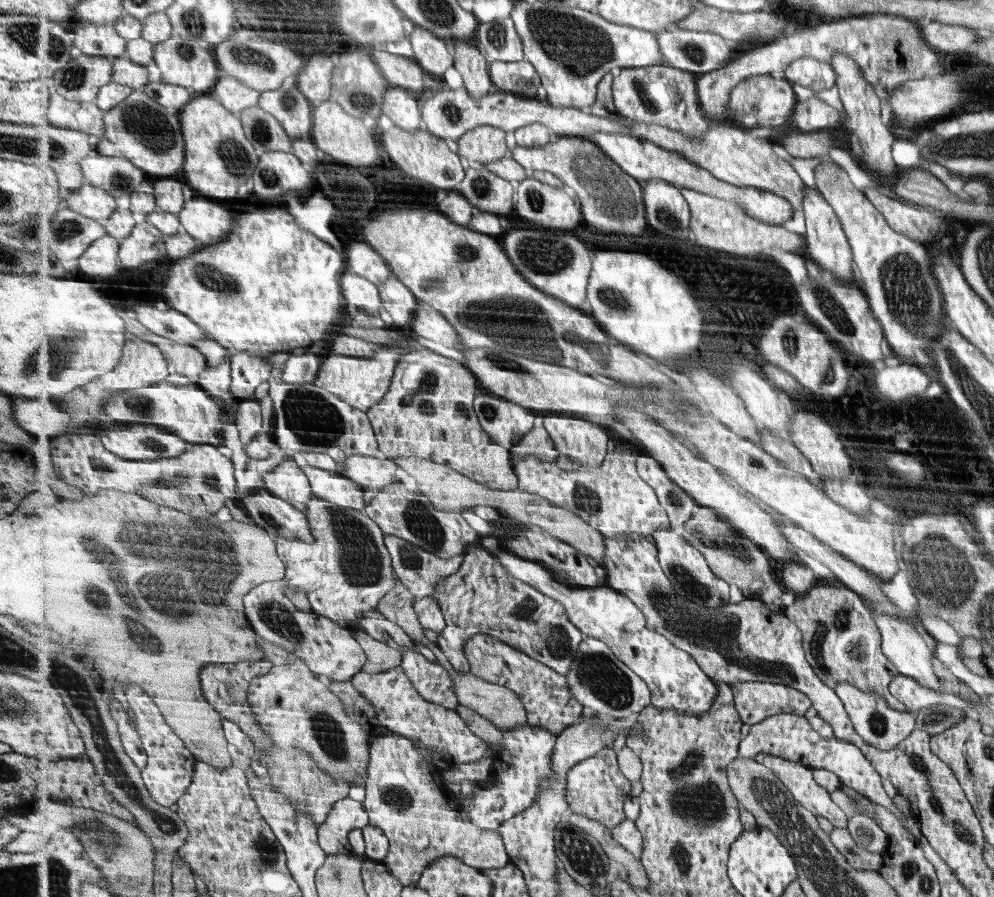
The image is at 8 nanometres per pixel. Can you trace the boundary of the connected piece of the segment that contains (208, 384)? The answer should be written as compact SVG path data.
M225 356L225 360L219 366L213 366L206 362L196 383L207 394L223 401L228 416L233 416L233 408L237 402L229 390L231 380L231 358Z

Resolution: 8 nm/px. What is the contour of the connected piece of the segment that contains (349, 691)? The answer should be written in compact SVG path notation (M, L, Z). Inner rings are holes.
M351 680L343 682L333 681L329 684L331 685L331 690L335 691L335 694L338 694L339 698L343 698L343 704L345 704L347 712L351 714L351 718L361 722L363 726L365 724L371 726L373 732L366 732L369 744L373 742L375 736L381 737L384 733L388 732L388 728L379 723L379 719L377 719L375 705L369 702L367 697L359 693Z

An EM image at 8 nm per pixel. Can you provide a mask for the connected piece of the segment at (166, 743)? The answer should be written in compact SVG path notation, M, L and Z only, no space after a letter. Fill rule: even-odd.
M131 684L124 693L131 709L131 715L138 733L142 736L143 748L147 753L147 768L143 768L142 777L151 796L161 806L173 806L187 793L187 788L193 783L197 761L193 752L183 744L183 740L174 732L173 727L165 722L163 714L139 684Z

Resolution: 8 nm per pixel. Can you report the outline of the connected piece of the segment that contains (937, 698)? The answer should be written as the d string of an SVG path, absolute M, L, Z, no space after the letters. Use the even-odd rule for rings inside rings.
M897 674L887 684L887 689L899 702L903 703L907 712L915 712L920 708L933 706L933 704L949 704L949 706L959 710L967 710L974 716L977 715L977 712L975 712L975 709L969 702L959 700L959 695L953 696L953 694L945 694L945 692L937 693L937 691L917 683L915 679L909 676Z

